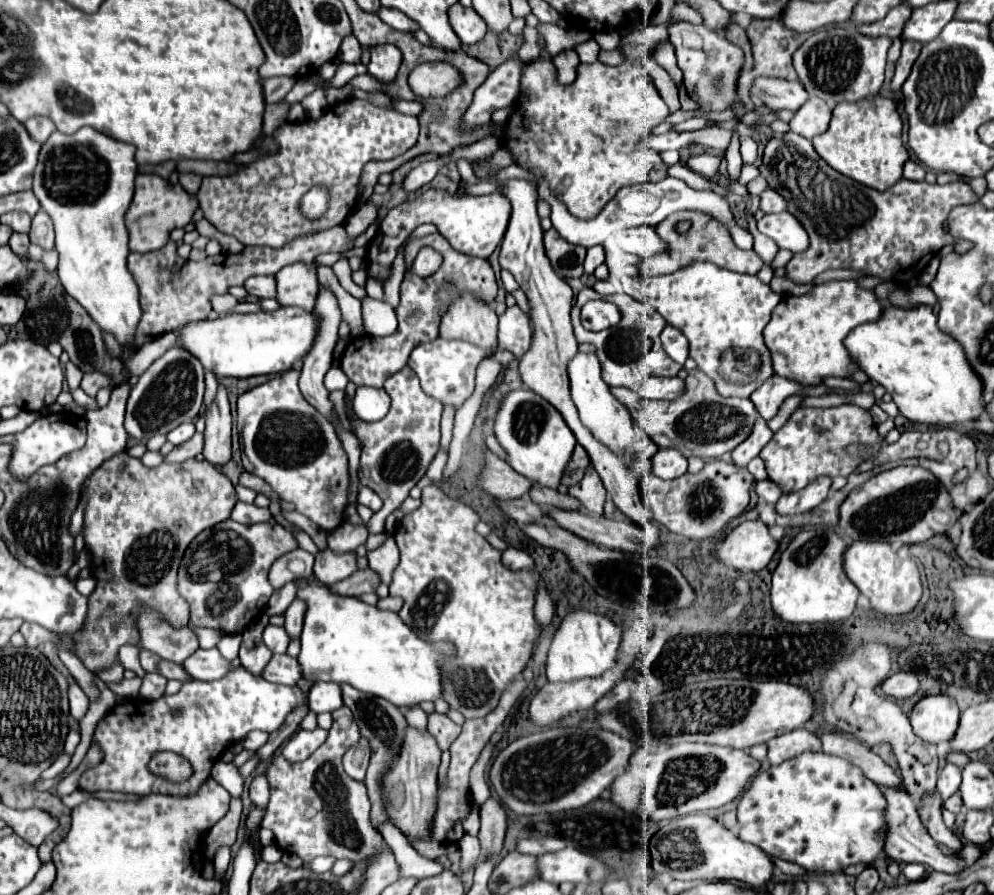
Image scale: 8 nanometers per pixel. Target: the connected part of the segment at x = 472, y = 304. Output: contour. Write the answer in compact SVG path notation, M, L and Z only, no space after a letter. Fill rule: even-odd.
M464 292L442 316L440 336L468 340L482 348L494 348L496 324L498 316L494 308L484 300L478 300L474 294Z

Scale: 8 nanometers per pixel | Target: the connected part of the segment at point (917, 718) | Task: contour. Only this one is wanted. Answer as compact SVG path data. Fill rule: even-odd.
M934 694L916 702L910 712L914 734L926 742L948 742L958 728L958 704L952 696Z

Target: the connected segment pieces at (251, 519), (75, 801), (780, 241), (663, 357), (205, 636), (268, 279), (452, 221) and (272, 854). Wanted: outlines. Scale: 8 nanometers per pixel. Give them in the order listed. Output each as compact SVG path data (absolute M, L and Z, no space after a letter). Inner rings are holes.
M238 502L234 506L230 518L236 520L236 522L240 522L240 524L256 524L256 522L268 522L272 516L270 516L268 508L258 508L254 504Z
M78 788L72 794L63 797L61 800L64 804L66 804L66 806L73 809L91 797L93 796L90 792Z
M790 212L766 214L762 220L758 220L758 230L784 250L804 252L808 248L808 234Z
M584 288L578 298L576 304L572 308L572 326L574 326L574 336L578 340L578 344L590 342L596 346L596 356L602 364L602 378L608 386L624 386L624 388L632 388L638 382L642 382L646 376L676 376L680 372L680 364L676 364L664 350L662 350L662 342L660 342L660 332L666 326L666 320L662 320L660 312L656 312L654 308L650 308L648 304L642 304L634 298L630 298L628 294L620 294L620 296L602 296L598 294L594 288ZM596 298L606 298L612 300L614 304L620 306L622 312L622 320L620 320L620 328L608 328L602 332L590 332L580 324L580 308Z
M196 628L194 632L196 632L198 640L200 640L200 648L212 648L212 646L216 646L216 644L220 642L220 638L222 638L222 632L218 632L218 630Z
M252 276L246 280L246 290L258 298L274 298L276 280L274 276Z
M430 188L422 192L418 198L408 200L400 206L394 206L382 220L376 238L368 244L366 262L380 264L390 268L396 260L398 248L404 240L418 228L420 224L434 224L438 232L462 254L488 258L496 246L502 242L510 218L510 202L502 194L488 194L488 196L460 196L452 194L442 188Z
M268 844L268 846L264 846L264 848L262 848L262 860L264 860L264 862L268 862L268 864L278 862L278 860L280 860L280 856L282 856L282 850L280 850L276 844Z

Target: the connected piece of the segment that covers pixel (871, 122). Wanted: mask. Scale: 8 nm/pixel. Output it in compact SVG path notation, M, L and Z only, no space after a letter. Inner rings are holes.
M884 96L838 104L832 112L828 130L814 136L812 142L820 158L826 160L834 170L874 190L892 188L902 178L902 166L908 160L908 152L902 142L900 114L894 100Z

